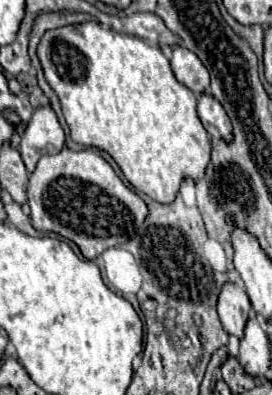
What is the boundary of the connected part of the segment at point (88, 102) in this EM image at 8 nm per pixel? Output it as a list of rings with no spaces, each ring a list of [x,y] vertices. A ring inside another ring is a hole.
[[[89,20],[83,24],[47,30],[37,46],[37,56],[45,80],[59,96],[71,138],[77,144],[109,152],[135,190],[157,202],[169,204],[175,200],[179,182],[185,176],[193,180],[203,178],[209,164],[211,138],[197,116],[195,94],[177,82],[169,60],[159,48],[149,46],[131,34],[105,30],[99,22]]]

